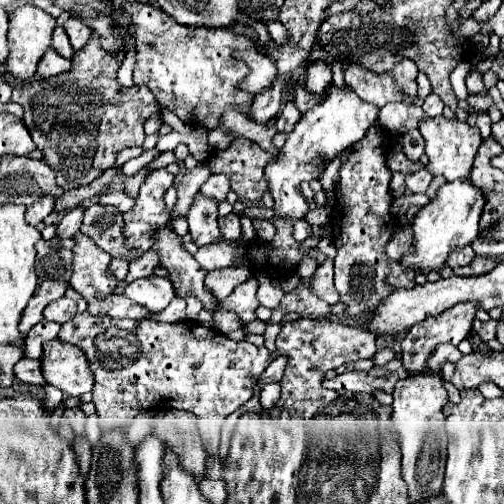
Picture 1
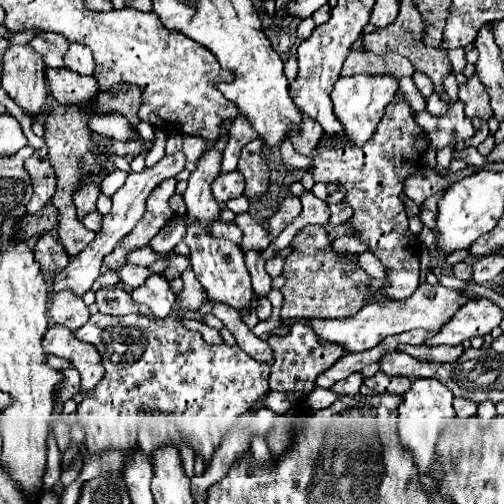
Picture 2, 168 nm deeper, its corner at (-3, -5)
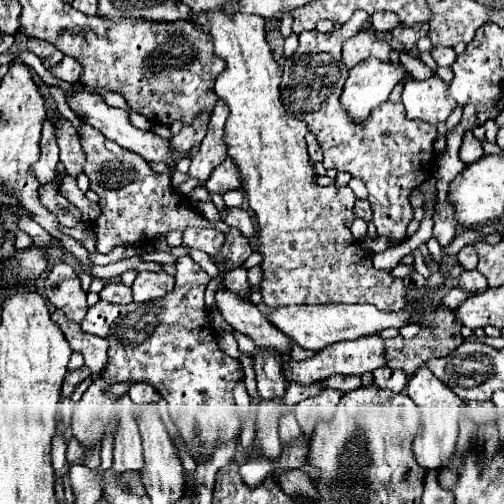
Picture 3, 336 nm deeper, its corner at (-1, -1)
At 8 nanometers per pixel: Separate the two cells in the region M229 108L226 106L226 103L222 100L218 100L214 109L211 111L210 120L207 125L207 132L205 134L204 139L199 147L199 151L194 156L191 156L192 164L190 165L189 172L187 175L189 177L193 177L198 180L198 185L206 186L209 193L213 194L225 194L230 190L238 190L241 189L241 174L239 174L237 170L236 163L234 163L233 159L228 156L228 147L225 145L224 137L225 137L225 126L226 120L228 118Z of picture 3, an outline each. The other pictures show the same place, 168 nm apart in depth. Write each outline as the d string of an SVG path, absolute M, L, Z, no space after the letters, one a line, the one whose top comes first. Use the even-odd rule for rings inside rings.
M218 100L214 109L211 111L210 120L207 125L207 132L199 147L199 151L194 156L191 156L192 164L190 165L187 175L198 180L198 185L204 186L206 180L210 178L210 175L216 167L220 166L228 156L228 147L225 145L225 126L228 118L229 108L222 100Z
M230 156L212 171L205 186L208 192L213 194L225 194L230 190L241 189L241 174Z

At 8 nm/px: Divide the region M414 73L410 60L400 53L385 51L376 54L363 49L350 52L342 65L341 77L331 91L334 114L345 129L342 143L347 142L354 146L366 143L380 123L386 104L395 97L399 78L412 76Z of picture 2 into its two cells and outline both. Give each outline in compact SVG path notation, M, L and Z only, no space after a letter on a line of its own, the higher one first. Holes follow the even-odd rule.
M363 49L350 52L341 70L341 76L390 74L402 78L412 76L414 73L415 69L410 60L405 59L400 53L385 51L376 54Z
M356 74L339 77L331 91L331 101L334 114L345 129L342 143L347 142L354 146L361 146L372 137L383 117L386 104L392 101L398 91L398 80L399 78L390 74Z

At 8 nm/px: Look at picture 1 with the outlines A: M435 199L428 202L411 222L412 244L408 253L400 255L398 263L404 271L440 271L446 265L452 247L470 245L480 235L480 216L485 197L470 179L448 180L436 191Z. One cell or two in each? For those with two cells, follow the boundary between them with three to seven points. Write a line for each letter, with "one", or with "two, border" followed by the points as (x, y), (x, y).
A: one

